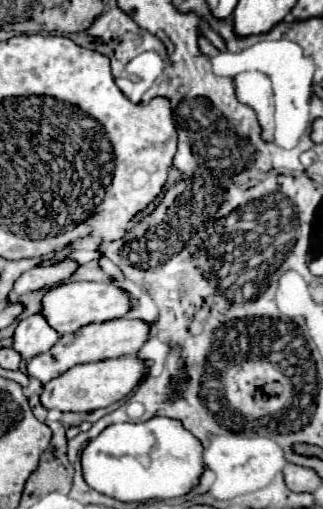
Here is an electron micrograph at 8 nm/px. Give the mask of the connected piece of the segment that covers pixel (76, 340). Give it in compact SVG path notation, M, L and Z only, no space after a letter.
M114 319L114 321L104 321L104 323L90 323L74 333L62 335L60 341L48 349L46 353L40 353L38 357L30 357L30 361L26 361L26 371L30 377L48 383L50 379L62 375L64 371L68 371L74 365L80 363L90 363L90 361L102 361L108 357L122 357L122 355L136 355L142 345L148 341L150 337L150 329L152 325L142 321L142 319Z

